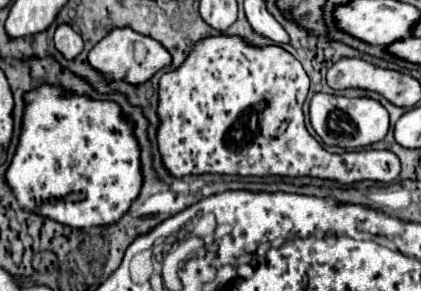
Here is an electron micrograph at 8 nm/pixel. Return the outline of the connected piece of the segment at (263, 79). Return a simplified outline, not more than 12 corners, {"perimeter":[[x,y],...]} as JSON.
{"perimeter":[[201,39],[159,79],[185,175],[391,183],[391,151],[327,153],[285,49]]}

